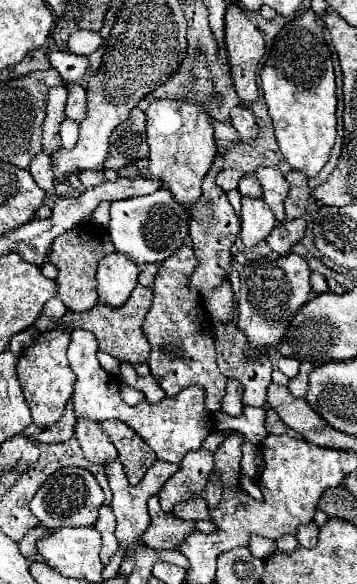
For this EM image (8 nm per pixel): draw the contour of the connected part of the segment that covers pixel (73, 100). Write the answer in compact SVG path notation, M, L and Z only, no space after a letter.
M69 83L67 85L69 97L67 97L67 105L65 105L65 115L77 123L81 123L85 119L85 89L79 83Z

